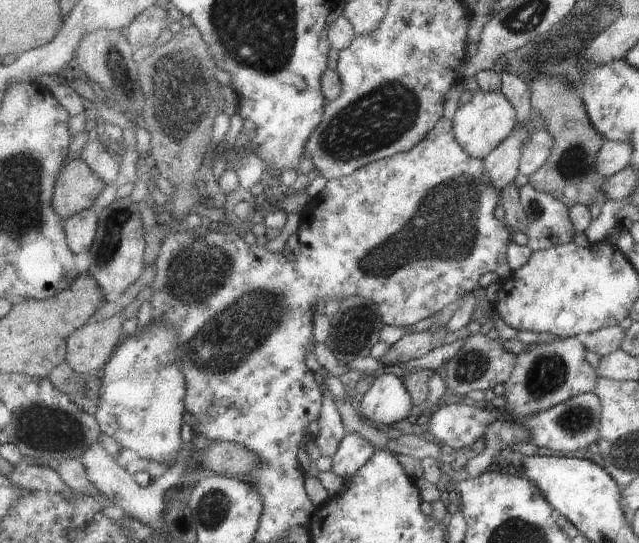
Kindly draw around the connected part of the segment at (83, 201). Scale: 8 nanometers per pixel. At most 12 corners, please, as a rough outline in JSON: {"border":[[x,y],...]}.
{"border":[[84,160],[58,176],[53,208],[67,220],[93,209],[105,181]]}

